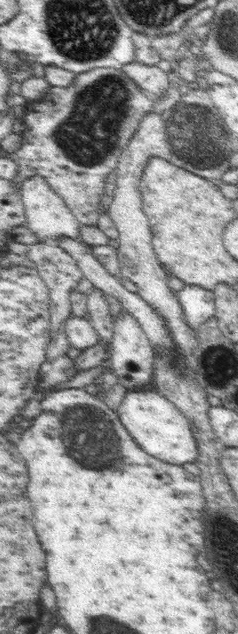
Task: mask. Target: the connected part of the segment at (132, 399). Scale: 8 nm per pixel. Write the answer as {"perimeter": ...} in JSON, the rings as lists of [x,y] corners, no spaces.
{"perimeter":[[[150,389],[128,391],[116,414],[134,441],[150,456],[181,467],[186,463],[195,463],[199,453],[190,422],[168,398]]]}

